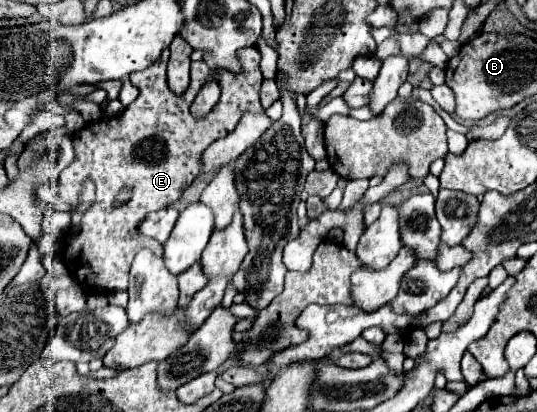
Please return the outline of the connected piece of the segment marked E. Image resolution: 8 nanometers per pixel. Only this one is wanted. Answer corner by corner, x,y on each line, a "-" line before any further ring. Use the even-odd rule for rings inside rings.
255,47
243,49
239,53
243,63
243,73
233,75
229,71
219,73
221,99
213,107
207,117
195,119
189,113
189,105
199,93
201,85
209,79
209,67
199,61
191,63
191,83
183,95
175,95
167,85
167,61
169,51
159,57
157,63
149,65
143,71
133,73
133,85
139,87
139,97
125,107
123,113
115,117
103,117
97,123
89,123
81,131
75,133
75,161
61,173
59,195
63,201
73,207
79,201
79,193
85,177
91,177
97,187
95,203
83,213
79,233
67,239
65,259
67,263
77,263
81,273
81,285
95,291
115,291
127,289
129,269
133,257
139,249
147,247
161,255
161,245
149,237
137,233
137,225
151,211
159,211
173,201
177,201
187,185
201,173
201,153
217,139
229,135
243,113
263,113
259,103
259,89
263,83
263,75
259,69
261,53
-
131,187
133,197
127,205
115,209
115,195
123,189

